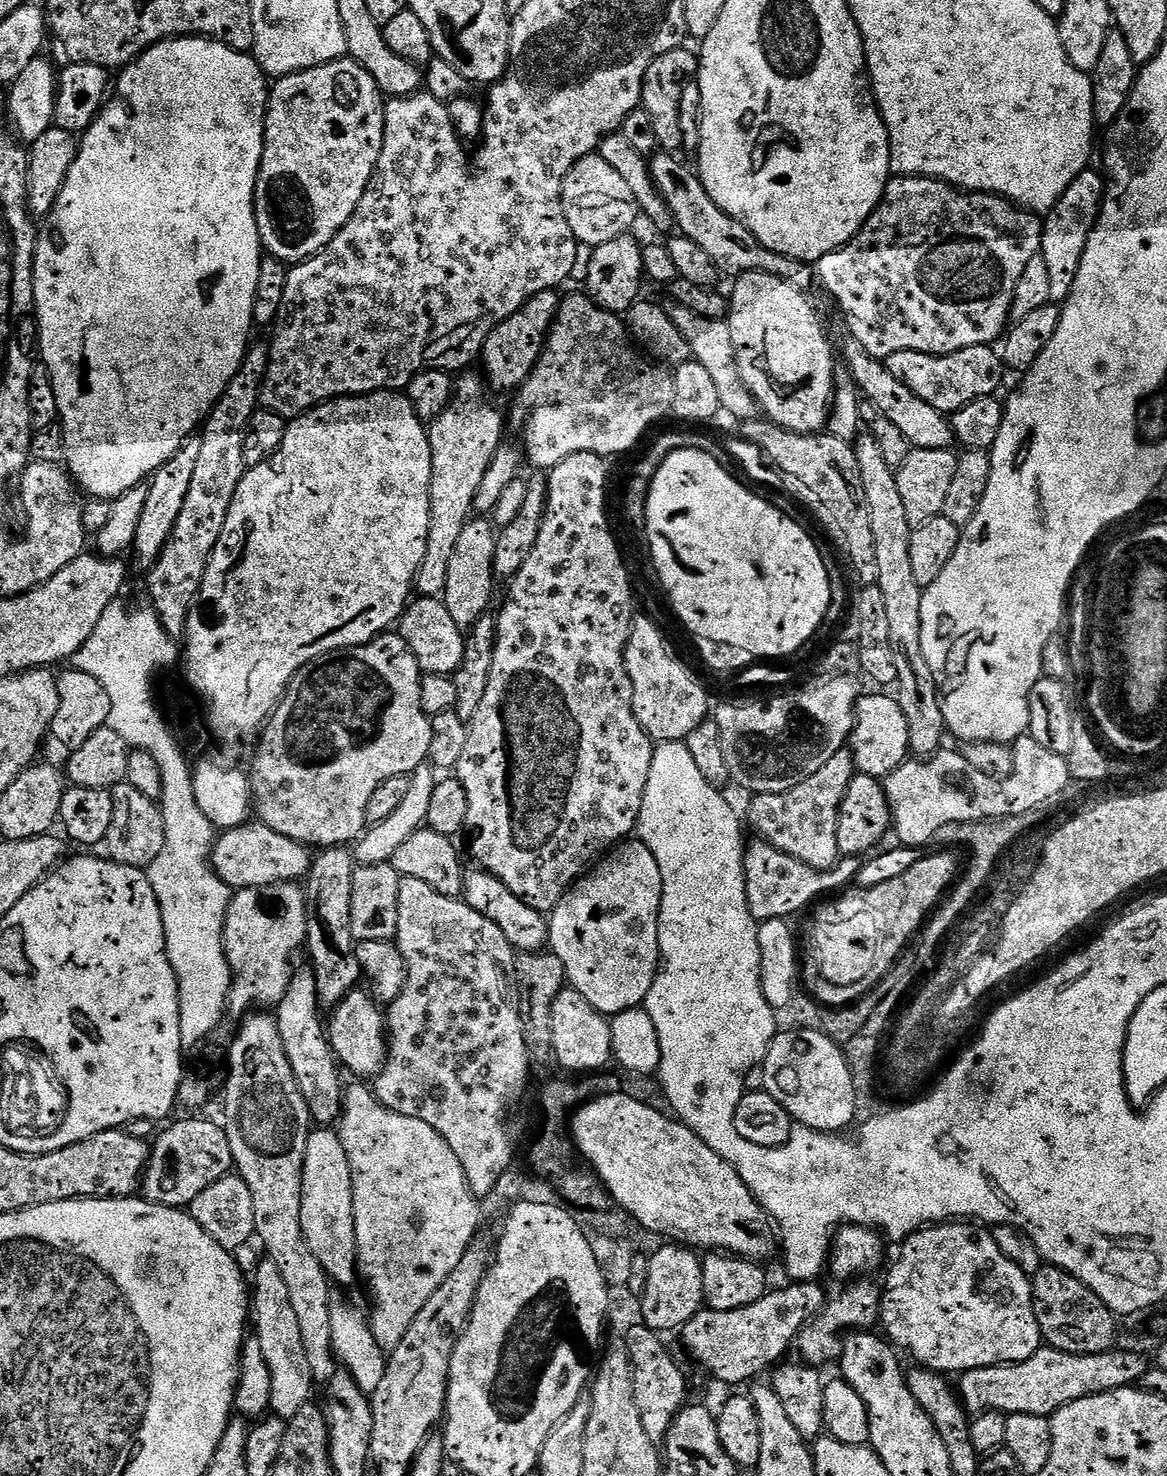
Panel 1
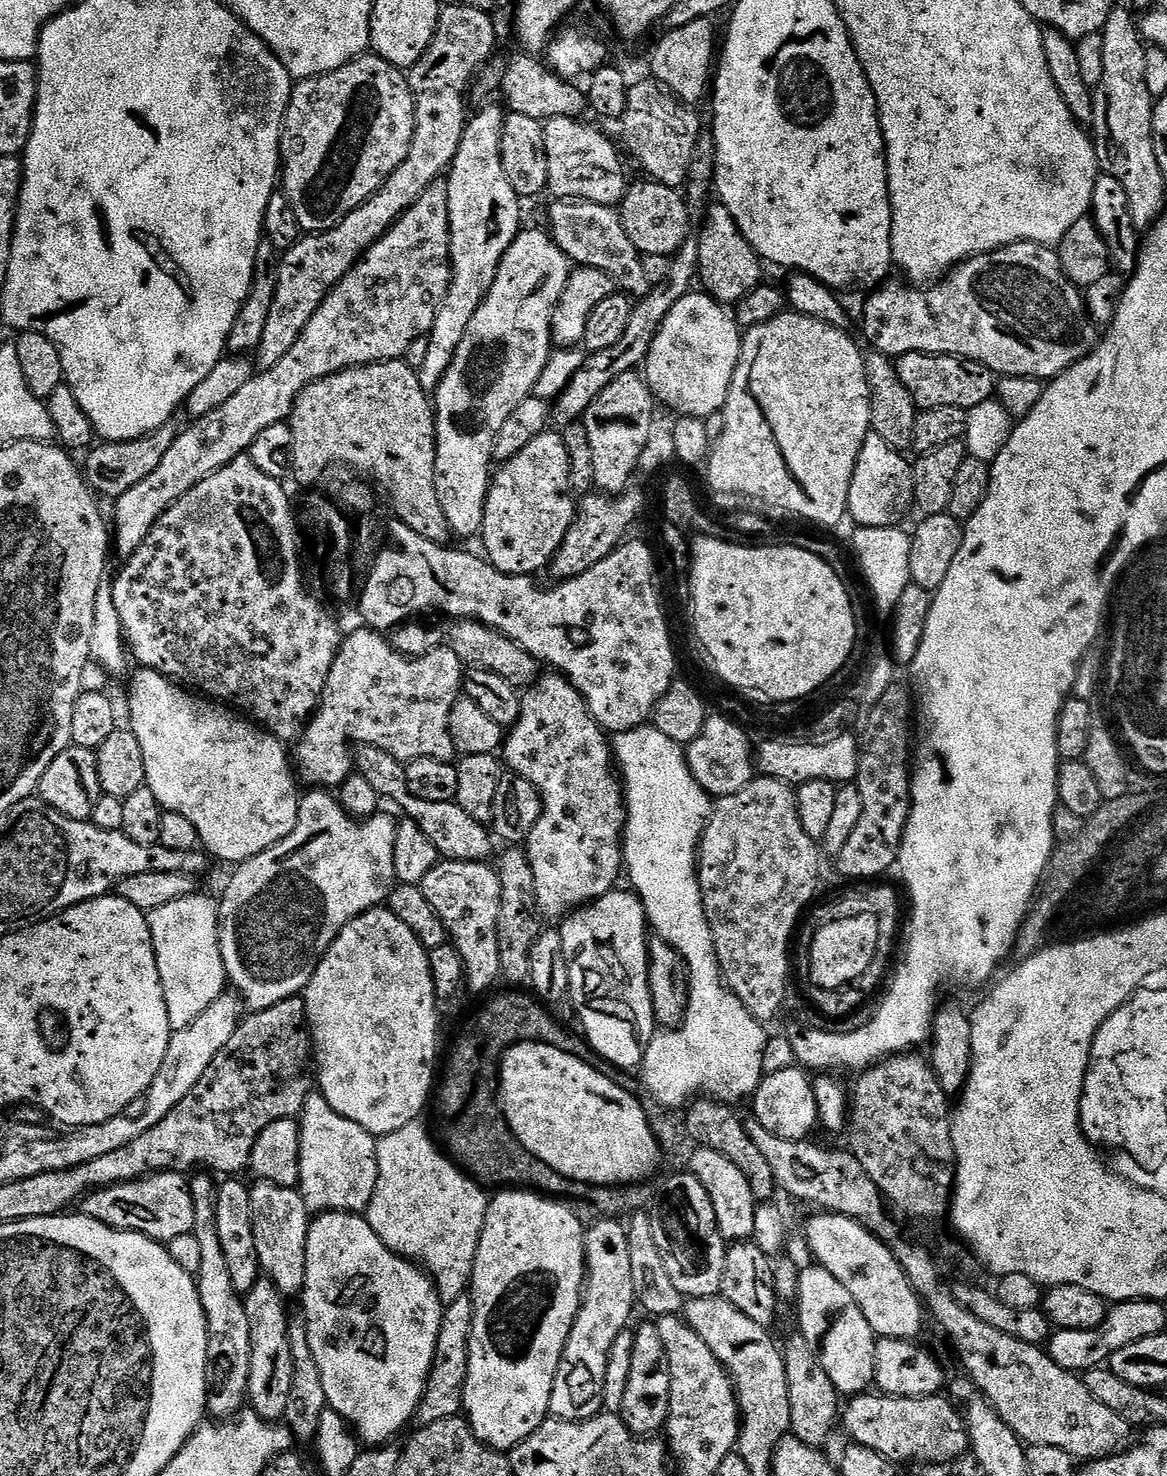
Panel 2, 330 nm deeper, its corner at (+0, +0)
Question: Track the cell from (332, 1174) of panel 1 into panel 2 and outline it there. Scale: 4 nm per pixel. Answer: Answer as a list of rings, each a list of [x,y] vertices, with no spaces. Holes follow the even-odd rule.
[[[324,1212],[317,1215],[309,1223],[306,1238],[306,1282],[302,1293],[304,1311],[302,1317],[308,1327],[309,1344],[314,1359],[318,1362],[318,1371],[322,1376],[322,1387],[328,1399],[327,1407],[350,1425],[361,1441],[368,1446],[384,1446],[389,1443],[391,1436],[396,1436],[408,1423],[413,1423],[416,1411],[424,1398],[424,1388],[428,1385],[428,1376],[432,1373],[434,1354],[438,1346],[438,1332],[442,1326],[442,1318],[446,1307],[440,1299],[440,1291],[436,1289],[436,1281],[424,1271],[421,1265],[396,1255],[385,1246],[382,1238],[374,1234],[370,1222],[363,1215],[355,1212]]]

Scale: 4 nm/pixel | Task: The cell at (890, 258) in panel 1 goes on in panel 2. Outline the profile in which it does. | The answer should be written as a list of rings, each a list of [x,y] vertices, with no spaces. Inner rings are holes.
[[[1007,244],[998,252],[983,252],[980,256],[971,256],[969,260],[961,260],[947,276],[935,286],[923,287],[904,284],[885,283],[871,293],[872,296],[864,304],[864,336],[869,340],[871,351],[880,352],[889,358],[899,358],[906,354],[926,354],[927,356],[959,356],[961,360],[973,360],[1000,378],[1015,378],[1017,380],[1039,380],[1051,382],[1062,375],[1070,366],[1090,356],[1098,343],[1097,325],[1088,317],[1088,308],[1084,305],[1084,292],[1071,284],[1060,265],[1060,253],[1055,247],[1047,244]]]

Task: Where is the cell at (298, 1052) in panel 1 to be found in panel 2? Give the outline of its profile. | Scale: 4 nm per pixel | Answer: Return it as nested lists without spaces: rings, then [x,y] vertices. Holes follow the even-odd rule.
[[[319,1094],[306,1098],[298,1117],[300,1125],[300,1183],[298,1191],[306,1202],[309,1213],[355,1212],[363,1213],[374,1186],[378,1182],[377,1137],[370,1135],[358,1122],[342,1118],[330,1102]]]

